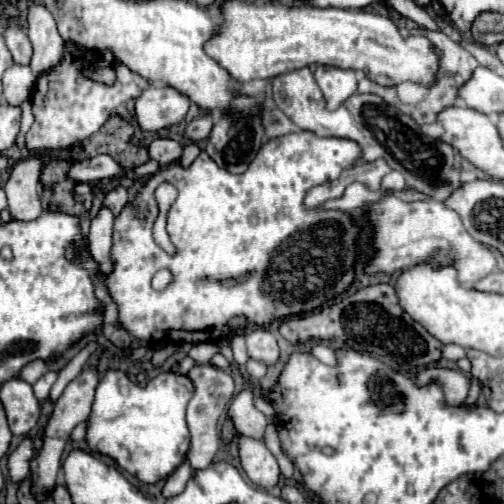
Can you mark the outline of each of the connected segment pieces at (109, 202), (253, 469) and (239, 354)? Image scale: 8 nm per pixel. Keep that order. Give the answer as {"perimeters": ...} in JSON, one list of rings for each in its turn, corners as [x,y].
{"perimeters":[[[[116,186],[114,190],[110,190],[110,192],[106,194],[106,198],[104,198],[104,206],[112,208],[114,216],[118,216],[120,210],[124,208],[124,204],[126,204],[128,200],[130,200],[130,196],[128,196],[126,188],[124,188],[124,186]]],[[[242,436],[238,440],[240,462],[248,478],[260,488],[274,488],[280,480],[280,468],[270,450],[254,438]]],[[[234,334],[232,336],[232,350],[234,350],[234,360],[236,364],[244,366],[248,362],[248,354],[246,354],[246,344],[244,344],[244,338],[240,334]]]]}

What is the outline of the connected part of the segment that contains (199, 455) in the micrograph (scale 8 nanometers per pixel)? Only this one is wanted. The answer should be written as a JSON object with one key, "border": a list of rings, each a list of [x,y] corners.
{"border":[[[202,364],[202,366],[194,366],[188,372],[188,378],[194,382],[194,396],[188,404],[188,428],[192,434],[192,442],[190,442],[190,450],[188,450],[188,462],[192,466],[192,470],[204,470],[212,464],[214,454],[220,448],[220,438],[218,438],[218,418],[220,414],[226,410],[228,402],[234,396],[234,380],[230,374],[226,374],[220,368],[214,368],[212,364]]]}

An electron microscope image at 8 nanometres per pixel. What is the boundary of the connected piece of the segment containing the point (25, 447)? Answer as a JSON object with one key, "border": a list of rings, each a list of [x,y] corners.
{"border":[[[24,440],[18,450],[8,458],[8,468],[10,468],[10,476],[12,480],[22,480],[24,476],[28,476],[28,460],[32,458],[34,450],[32,450],[32,440]]]}

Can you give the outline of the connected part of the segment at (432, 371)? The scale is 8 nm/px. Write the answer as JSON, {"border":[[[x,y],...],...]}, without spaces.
{"border":[[[430,366],[416,376],[416,386],[426,386],[428,382],[436,382],[442,386],[444,400],[448,406],[460,406],[470,388],[470,378],[466,374],[442,366]]]}

